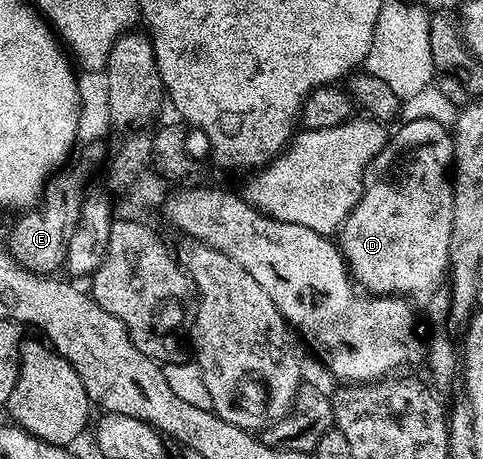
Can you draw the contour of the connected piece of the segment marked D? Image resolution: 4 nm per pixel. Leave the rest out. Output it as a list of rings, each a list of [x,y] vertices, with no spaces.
[[[409,121],[400,127],[400,131],[388,138],[385,147],[365,169],[363,195],[343,222],[337,242],[356,284],[362,290],[372,295],[393,295],[426,301],[444,286],[451,265],[449,237],[453,233],[455,189],[449,168],[453,163],[455,144],[452,132],[437,121]]]

